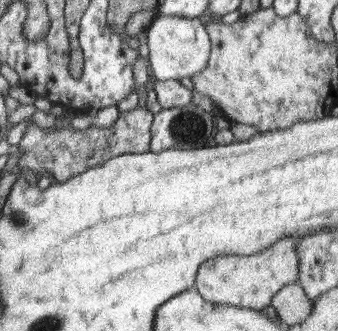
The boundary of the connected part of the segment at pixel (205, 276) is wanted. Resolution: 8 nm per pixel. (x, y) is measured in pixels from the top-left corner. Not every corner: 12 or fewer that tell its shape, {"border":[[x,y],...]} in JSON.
{"border":[[297,238],[205,261],[211,303],[262,311],[298,281]]}

